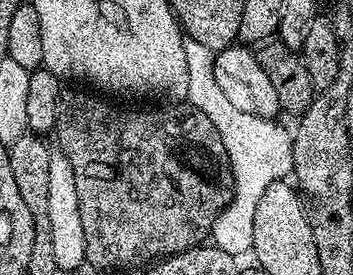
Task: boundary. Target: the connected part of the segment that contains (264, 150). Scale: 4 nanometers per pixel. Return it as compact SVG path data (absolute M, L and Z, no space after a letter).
M185 37L184 47L186 73L190 80L187 101L194 108L206 112L206 116L210 116L210 124L218 128L218 136L222 136L229 168L232 170L232 198L216 217L210 231L210 242L227 254L247 255L254 240L254 208L258 208L262 192L266 192L270 184L287 179L292 174L292 134L284 131L279 121L271 118L253 120L246 112L238 112L238 108L226 100L222 88L218 88L218 80L214 80L214 51L189 37Z

